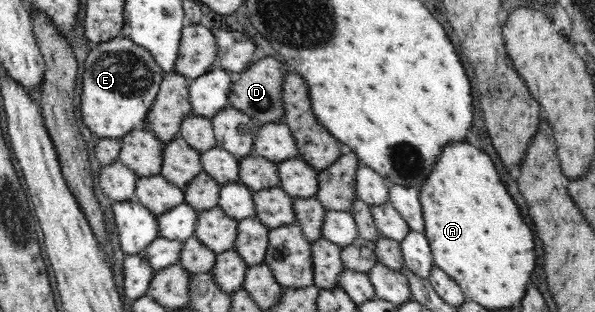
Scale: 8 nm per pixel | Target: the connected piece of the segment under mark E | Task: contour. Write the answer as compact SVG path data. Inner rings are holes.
M127 37L91 45L81 74L83 124L100 138L123 139L133 130L146 129L147 112L159 92L163 72L147 49Z

